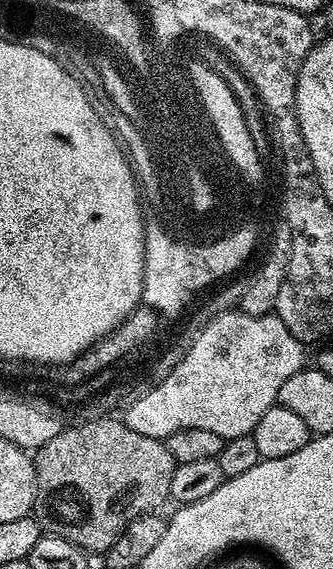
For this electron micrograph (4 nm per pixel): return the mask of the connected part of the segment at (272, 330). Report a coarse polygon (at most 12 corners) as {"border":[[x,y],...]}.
{"border":[[223,311],[127,408],[164,441],[250,435],[305,343],[275,313]]}

